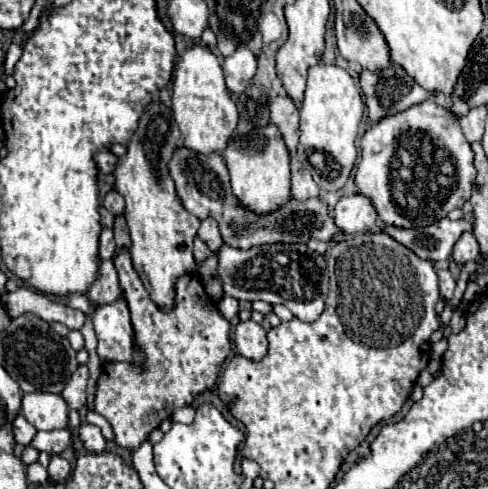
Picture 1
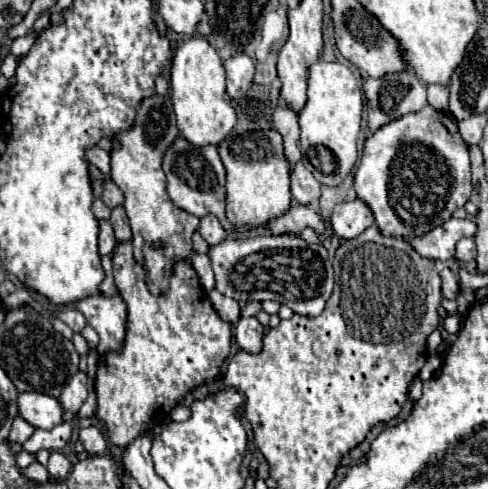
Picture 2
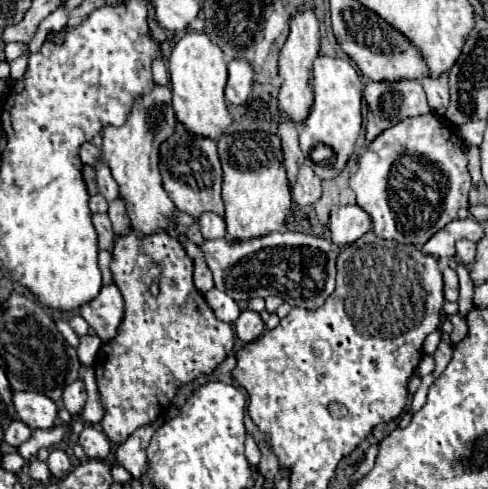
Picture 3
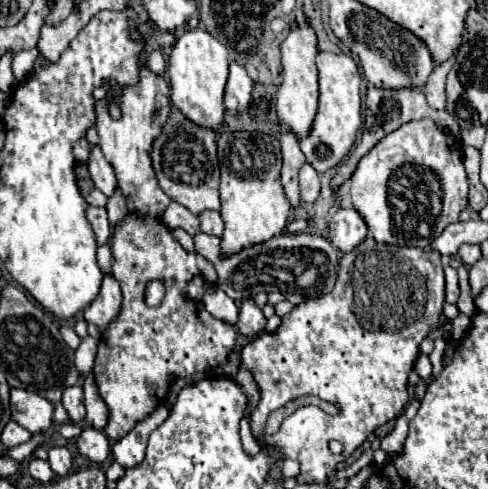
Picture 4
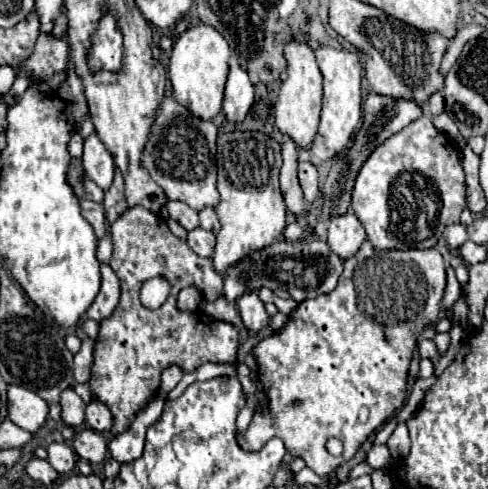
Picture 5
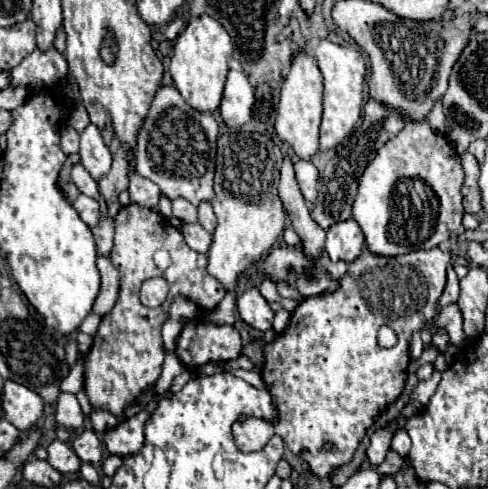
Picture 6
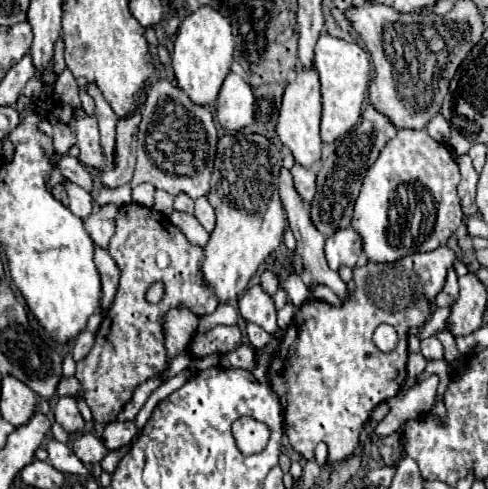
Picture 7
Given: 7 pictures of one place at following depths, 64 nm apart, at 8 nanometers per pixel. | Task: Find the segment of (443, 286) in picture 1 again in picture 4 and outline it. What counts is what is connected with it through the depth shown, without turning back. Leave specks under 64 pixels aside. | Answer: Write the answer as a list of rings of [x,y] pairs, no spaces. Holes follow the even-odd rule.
[[[444,266],[446,274],[446,302],[456,302],[458,300],[458,274],[452,266]]]

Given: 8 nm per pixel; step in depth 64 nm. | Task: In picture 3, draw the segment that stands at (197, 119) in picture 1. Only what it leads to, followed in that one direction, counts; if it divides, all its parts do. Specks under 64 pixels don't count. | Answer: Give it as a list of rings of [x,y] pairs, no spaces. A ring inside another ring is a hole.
[[[188,32],[172,50],[170,56],[170,88],[172,88],[172,106],[176,112],[176,120],[184,124],[184,128],[192,136],[218,140],[232,124],[232,114],[228,112],[228,104],[224,98],[226,88],[226,62],[222,58],[222,50],[210,42],[206,34]]]

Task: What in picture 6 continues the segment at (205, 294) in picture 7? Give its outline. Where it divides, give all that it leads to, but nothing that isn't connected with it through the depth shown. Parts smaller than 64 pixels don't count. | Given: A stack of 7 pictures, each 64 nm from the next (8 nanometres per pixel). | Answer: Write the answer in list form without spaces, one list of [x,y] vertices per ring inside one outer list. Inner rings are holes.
[[[128,204],[118,212],[114,220],[114,230],[116,234],[110,260],[114,268],[120,272],[120,298],[112,308],[110,316],[106,314],[102,318],[98,334],[94,336],[90,354],[86,358],[84,388],[94,408],[100,406],[112,412],[116,418],[122,418],[126,408],[130,408],[136,402],[136,398],[146,392],[146,388],[154,386],[162,372],[162,362],[168,350],[164,348],[160,330],[162,324],[168,320],[168,308],[174,296],[186,294],[200,308],[214,308],[224,298],[224,288],[216,278],[208,274],[208,258],[200,256],[198,252],[192,252],[184,242],[184,236],[178,230],[174,230],[162,214],[150,208],[142,208],[138,204]],[[162,248],[168,250],[172,260],[164,272],[154,264],[154,252]],[[154,276],[164,276],[170,284],[170,292],[162,306],[146,308],[140,304],[138,292],[142,282]]]

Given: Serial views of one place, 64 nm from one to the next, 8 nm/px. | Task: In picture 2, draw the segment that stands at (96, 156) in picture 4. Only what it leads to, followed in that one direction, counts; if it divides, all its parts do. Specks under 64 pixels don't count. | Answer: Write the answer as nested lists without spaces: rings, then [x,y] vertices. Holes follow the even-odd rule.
[[[112,180],[104,182],[102,202],[104,202],[108,208],[116,208],[116,206],[122,206],[122,204],[124,204],[124,196],[122,196],[120,188],[116,188],[116,184],[114,184]]]

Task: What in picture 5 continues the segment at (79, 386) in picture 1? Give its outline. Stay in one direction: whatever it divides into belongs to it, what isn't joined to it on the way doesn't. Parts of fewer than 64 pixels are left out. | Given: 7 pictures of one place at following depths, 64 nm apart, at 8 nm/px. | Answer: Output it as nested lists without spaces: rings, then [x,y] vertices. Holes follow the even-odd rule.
[[[72,388],[60,394],[60,406],[62,406],[62,420],[68,426],[80,428],[84,424],[84,402]]]

